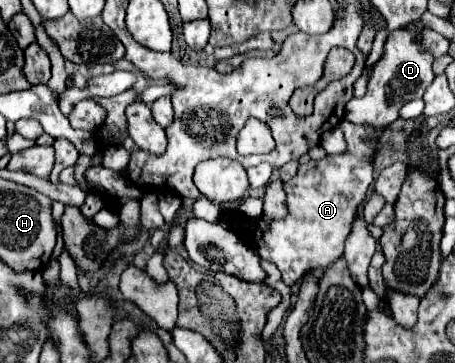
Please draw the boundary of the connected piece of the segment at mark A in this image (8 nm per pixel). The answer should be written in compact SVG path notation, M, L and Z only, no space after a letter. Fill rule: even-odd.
M343 120L339 128L347 140L347 152L339 156L327 156L323 160L311 160L301 164L295 178L291 178L283 188L287 194L289 212L281 220L265 220L263 216L247 218L241 216L241 226L247 230L247 222L253 226L251 230L251 246L255 252L273 262L283 282L291 288L307 270L325 268L343 256L343 246L347 234L351 232L351 224L357 218L359 206L365 202L367 188L373 182L373 156L375 142L371 140L375 134L373 126L359 126Z

